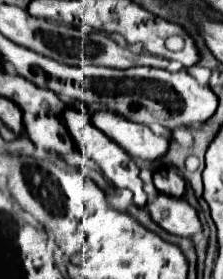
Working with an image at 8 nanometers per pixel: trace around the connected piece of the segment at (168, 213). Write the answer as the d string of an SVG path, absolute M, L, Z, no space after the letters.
M157 195L153 203L147 203L147 211L151 213L151 219L171 235L191 239L203 231L197 211L185 199Z

